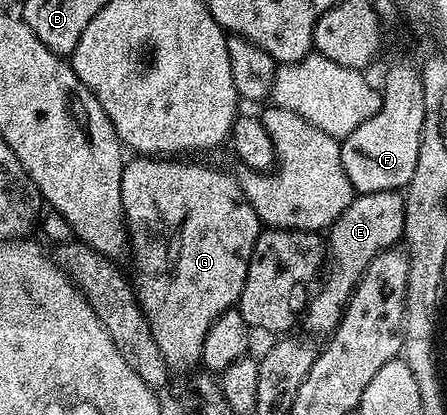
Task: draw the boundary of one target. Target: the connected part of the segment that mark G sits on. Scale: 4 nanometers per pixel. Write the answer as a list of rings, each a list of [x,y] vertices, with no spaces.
[[[133,156],[128,159],[121,173],[121,195],[123,196],[123,212],[125,213],[125,229],[129,231],[129,248],[133,266],[137,269],[135,278],[135,293],[141,310],[145,314],[147,324],[151,328],[151,336],[155,336],[155,344],[159,344],[159,352],[163,352],[163,360],[167,360],[170,371],[174,375],[185,374],[194,365],[200,363],[203,352],[203,340],[207,336],[207,328],[215,324],[223,312],[234,309],[241,301],[243,284],[247,280],[247,268],[251,260],[251,252],[255,248],[255,240],[259,240],[263,223],[257,218],[255,208],[241,191],[232,173],[224,174],[221,170],[192,170],[189,166],[160,166],[158,159],[153,156]]]

